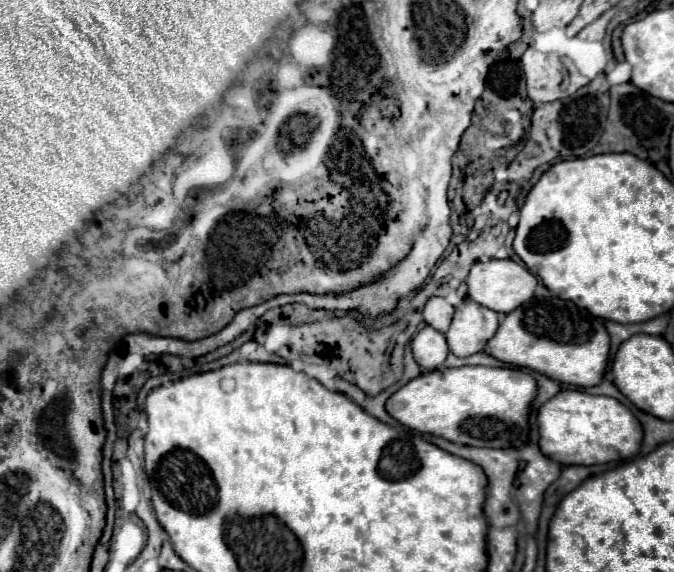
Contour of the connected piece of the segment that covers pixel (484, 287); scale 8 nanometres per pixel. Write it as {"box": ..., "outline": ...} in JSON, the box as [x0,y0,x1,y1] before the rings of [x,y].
{"box":[466,259,538,313],"outline":[[[488,259],[488,261],[476,261],[472,265],[466,277],[466,285],[468,285],[468,297],[474,299],[476,303],[498,313],[510,313],[534,297],[538,281],[526,267],[514,263],[512,259]]]}

